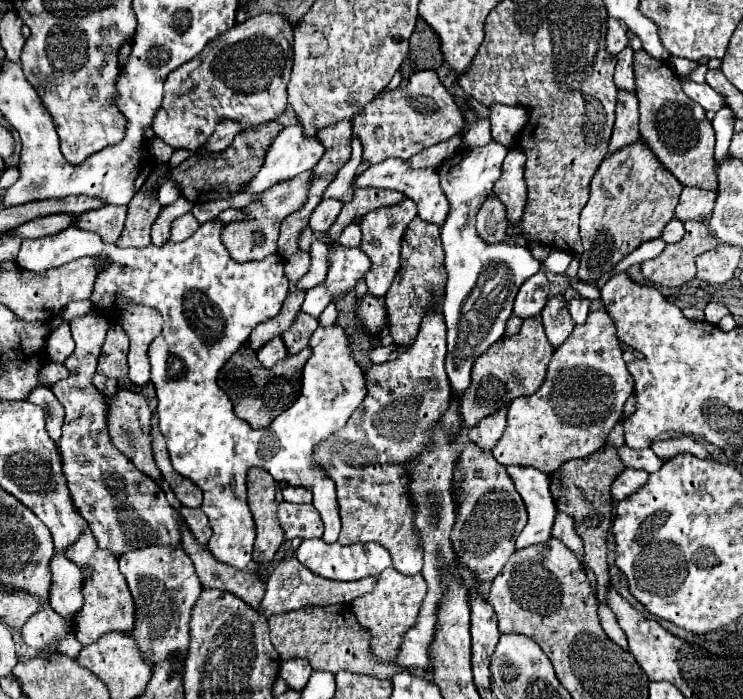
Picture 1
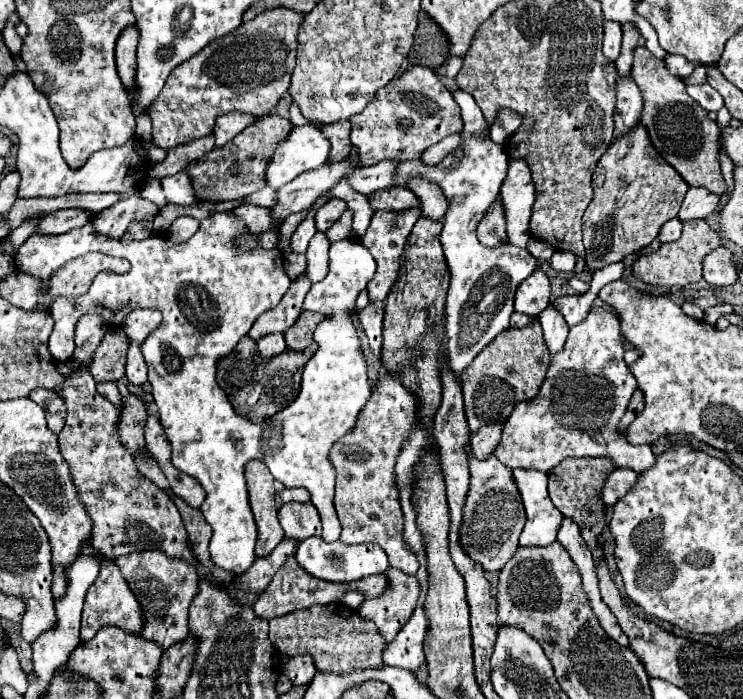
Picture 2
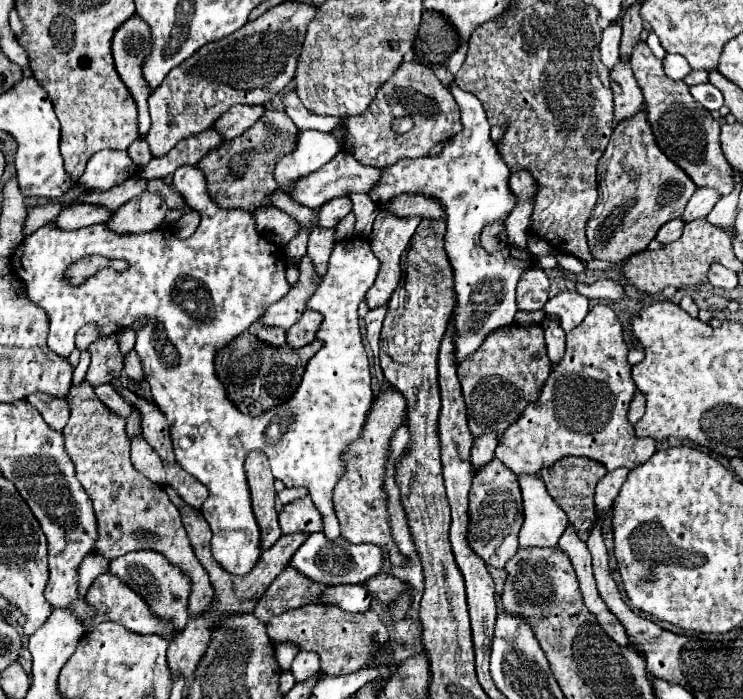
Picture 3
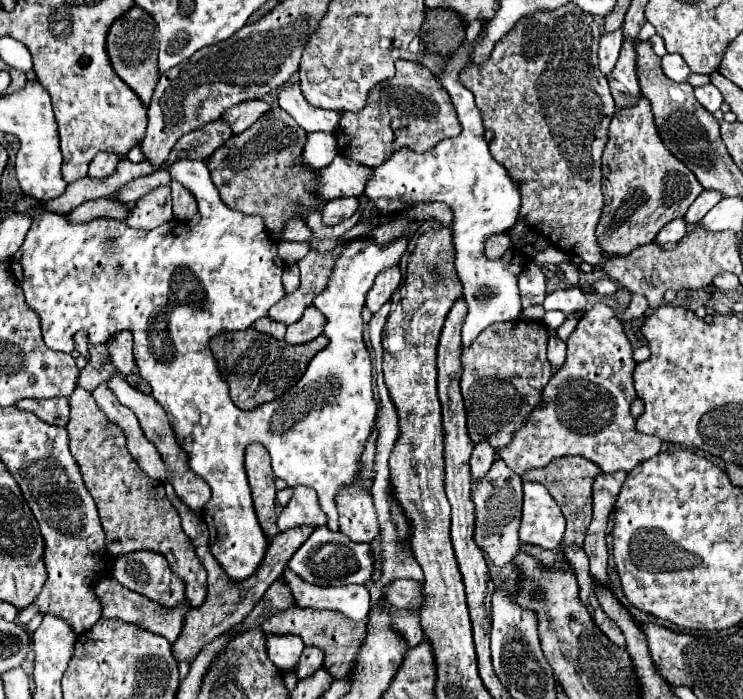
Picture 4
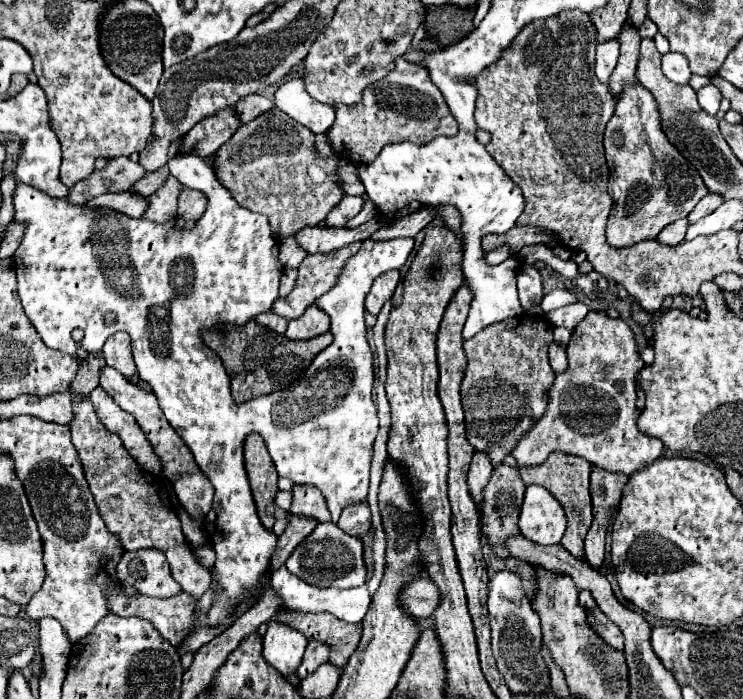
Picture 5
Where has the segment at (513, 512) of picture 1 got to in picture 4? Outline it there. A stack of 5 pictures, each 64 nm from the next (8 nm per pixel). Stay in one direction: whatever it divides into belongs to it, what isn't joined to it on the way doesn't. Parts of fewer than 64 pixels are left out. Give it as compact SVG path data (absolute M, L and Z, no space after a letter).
M496 458L492 470L474 484L472 500L476 504L476 544L496 566L508 564L518 554L518 526L522 516L522 478L512 472L504 460Z

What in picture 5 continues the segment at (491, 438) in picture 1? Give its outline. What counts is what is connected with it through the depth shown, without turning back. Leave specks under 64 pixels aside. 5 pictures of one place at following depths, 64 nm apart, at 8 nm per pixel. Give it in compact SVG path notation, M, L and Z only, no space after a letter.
M476 452L474 458L472 458L472 464L470 464L470 470L468 470L468 490L470 490L470 496L472 500L478 504L476 508L482 510L482 492L484 492L484 486L488 484L492 476L492 464L488 460L488 456L484 452Z

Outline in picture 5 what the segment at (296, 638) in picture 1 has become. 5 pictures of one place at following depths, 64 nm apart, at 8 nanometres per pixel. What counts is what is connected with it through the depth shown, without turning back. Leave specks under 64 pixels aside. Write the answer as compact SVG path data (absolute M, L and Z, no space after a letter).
M282 614L278 618L284 624L300 630L308 640L318 640L330 646L330 662L338 668L344 668L350 654L354 652L362 624L348 624L332 614Z

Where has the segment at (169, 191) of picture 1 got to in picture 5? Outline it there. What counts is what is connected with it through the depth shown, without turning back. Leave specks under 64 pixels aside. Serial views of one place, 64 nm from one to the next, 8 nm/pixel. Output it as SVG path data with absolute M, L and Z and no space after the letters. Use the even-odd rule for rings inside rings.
M178 154L168 162L168 170L184 186L202 190L206 194L208 212L204 212L204 216L196 224L188 224L180 218L174 218L168 224L152 224L148 220L124 216L122 212L110 212L108 208L68 204L66 196L54 198L46 192L36 192L36 188L32 188L30 184L18 184L14 190L14 222L26 226L22 242L12 256L18 274L18 296L26 316L30 318L44 344L70 356L78 354L78 346L88 354L98 354L102 352L102 346L110 334L130 334L138 376L152 386L152 392L156 394L164 416L168 418L172 428L178 430L184 444L188 444L188 448L194 452L196 464L210 478L216 490L212 510L208 512L208 536L210 544L216 550L216 564L212 568L214 602L208 610L206 624L216 628L224 624L224 620L236 616L236 610L244 600L260 598L266 590L276 592L278 596L282 596L282 608L268 620L270 636L266 636L262 656L282 676L290 676L298 672L300 660L308 646L308 638L300 630L280 624L278 616L284 612L330 612L344 622L362 622L370 606L370 594L366 586L354 590L308 586L300 578L292 576L284 566L274 570L270 568L278 538L272 534L272 530L266 530L258 518L244 465L244 438L250 432L260 432L276 464L278 476L286 476L294 484L312 484L320 488L332 512L332 522L338 522L346 504L366 502L372 444L378 432L378 416L372 402L374 360L366 340L364 298L370 292L372 282L380 274L400 270L406 264L414 248L414 238L392 238L384 242L372 238L364 240L358 254L354 254L346 262L338 284L322 296L320 304L320 308L330 316L330 332L334 334L334 342L326 350L322 350L306 369L302 378L302 390L288 386L280 392L270 392L268 396L258 396L256 400L238 404L232 400L230 380L224 372L224 366L220 364L220 358L216 358L216 354L202 344L200 332L202 328L210 328L216 322L232 322L238 326L246 324L250 318L266 312L274 304L282 276L282 264L278 258L280 246L272 236L268 218L240 208L240 204L232 200L232 194L220 184L220 180L216 180L214 170L206 160L200 160L200 156ZM74 328L80 328L84 332L84 338L80 342L72 340Z

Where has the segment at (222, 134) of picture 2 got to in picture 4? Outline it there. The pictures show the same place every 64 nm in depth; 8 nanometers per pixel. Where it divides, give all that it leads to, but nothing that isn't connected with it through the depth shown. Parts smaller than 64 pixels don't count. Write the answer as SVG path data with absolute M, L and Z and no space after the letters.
M246 100L244 104L232 106L232 108L224 114L224 120L232 126L234 134L238 134L238 132L250 128L250 124L256 122L268 108L270 108L270 104L264 102L264 100L250 100L250 102Z

